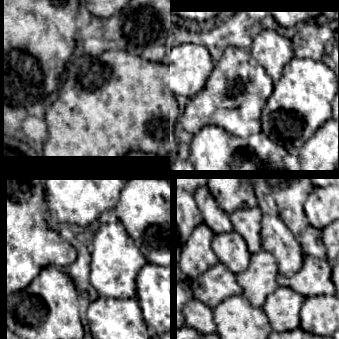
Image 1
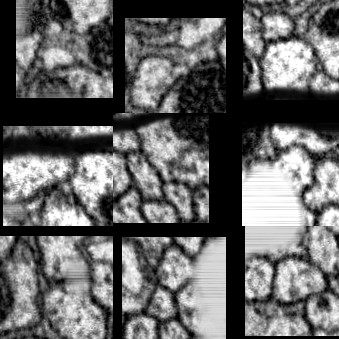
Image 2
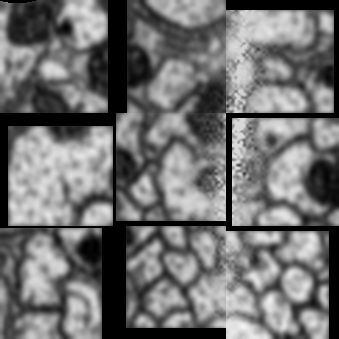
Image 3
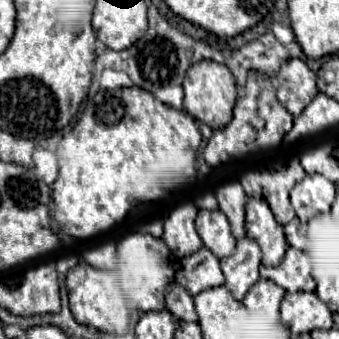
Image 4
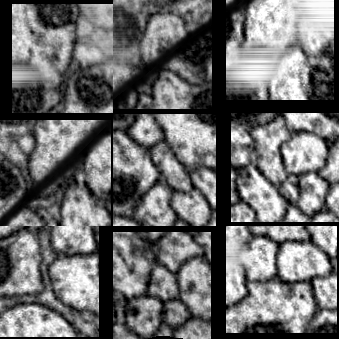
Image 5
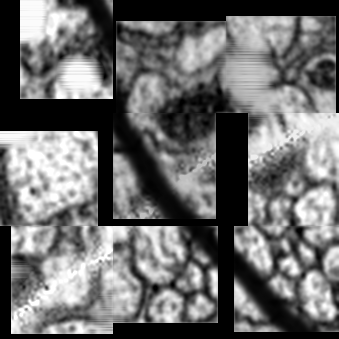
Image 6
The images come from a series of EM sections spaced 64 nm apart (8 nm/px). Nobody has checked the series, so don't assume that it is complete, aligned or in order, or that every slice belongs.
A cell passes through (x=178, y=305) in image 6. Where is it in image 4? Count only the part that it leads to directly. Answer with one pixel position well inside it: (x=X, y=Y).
(x=155, y=331)

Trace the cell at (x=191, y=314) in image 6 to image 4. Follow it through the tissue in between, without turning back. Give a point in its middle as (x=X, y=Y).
(x=190, y=335)

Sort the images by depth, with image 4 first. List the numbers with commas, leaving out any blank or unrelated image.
4, 1, 5, 3, 2, 6

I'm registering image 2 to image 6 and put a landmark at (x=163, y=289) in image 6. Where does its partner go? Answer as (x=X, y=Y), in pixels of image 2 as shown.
(x=134, y=317)

